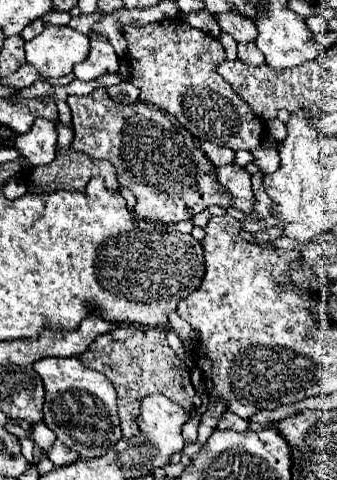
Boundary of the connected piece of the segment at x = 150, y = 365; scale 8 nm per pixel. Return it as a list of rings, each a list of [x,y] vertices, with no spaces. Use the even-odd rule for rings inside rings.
[[[118,324],[112,332],[106,332],[98,336],[90,348],[80,356],[84,366],[90,370],[102,372],[108,376],[108,380],[114,384],[118,394],[118,418],[122,426],[124,438],[138,436],[138,412],[140,412],[140,400],[148,394],[164,394],[170,400],[178,402],[182,408],[192,408],[192,396],[194,386],[190,382],[188,366],[176,356],[176,352],[166,342],[166,330],[154,328],[154,326],[142,326],[142,324]]]

